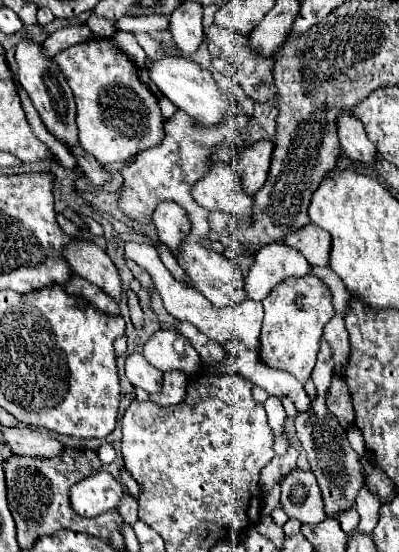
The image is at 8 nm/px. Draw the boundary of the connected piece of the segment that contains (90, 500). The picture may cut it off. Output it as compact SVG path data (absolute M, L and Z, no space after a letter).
M99 470L73 484L69 492L69 500L71 500L71 508L79 516L93 518L107 510L113 510L121 500L123 492L125 488L117 478L113 478L105 470Z

